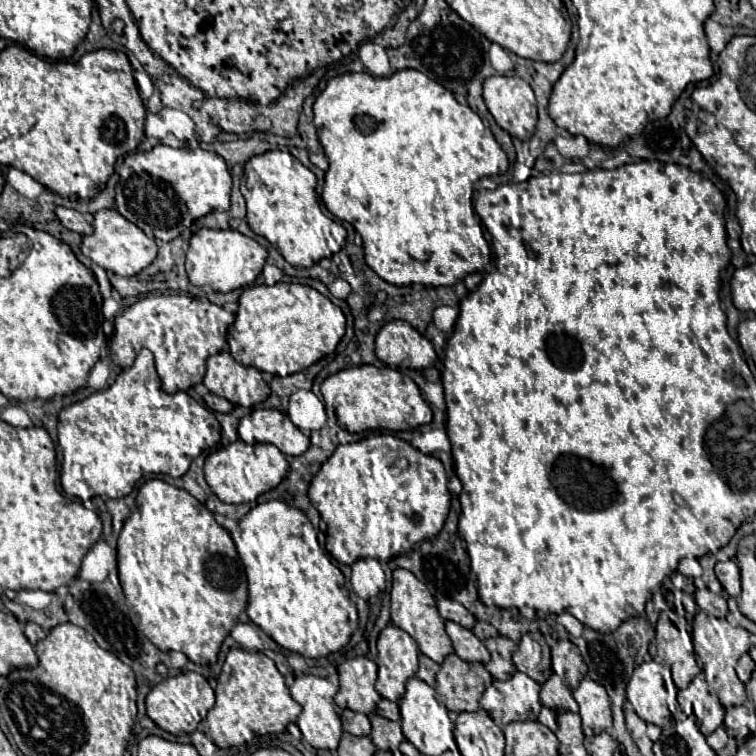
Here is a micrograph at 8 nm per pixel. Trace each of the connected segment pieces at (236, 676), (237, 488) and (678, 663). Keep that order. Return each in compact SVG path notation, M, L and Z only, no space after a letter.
M231 649L215 687L217 703L200 723L202 731L215 745L227 749L251 741L257 735L281 733L301 713L301 705L293 701L283 675L275 663L261 651Z
M235 441L207 455L203 469L207 485L223 503L253 503L259 495L275 489L287 477L289 463L275 445L247 445L243 441Z
M671 609L659 615L656 625L654 641L657 642L657 654L653 660L667 663L671 667L675 685L683 689L701 671L695 663L693 639L687 631L687 625Z

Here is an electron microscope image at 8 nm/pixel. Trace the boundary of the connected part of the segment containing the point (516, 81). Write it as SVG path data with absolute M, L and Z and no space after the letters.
M493 75L483 83L483 99L495 121L513 137L531 139L537 125L533 89L521 77Z

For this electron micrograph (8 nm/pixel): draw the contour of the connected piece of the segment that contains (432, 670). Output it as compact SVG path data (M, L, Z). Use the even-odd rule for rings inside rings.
M421 655L419 657L419 671L417 671L417 677L423 679L425 683L435 683L435 675L439 671L439 665L433 663L429 657Z

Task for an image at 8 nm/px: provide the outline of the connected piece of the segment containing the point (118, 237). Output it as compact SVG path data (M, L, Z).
M115 209L97 211L95 213L95 221L93 221L93 229L95 229L93 235L83 237L81 251L93 263L97 263L99 267L103 267L107 271L113 271L115 275L125 275L125 277L137 275L147 265L151 265L155 261L155 257L157 257L157 243L155 243L155 239L147 237L137 225L129 223Z

